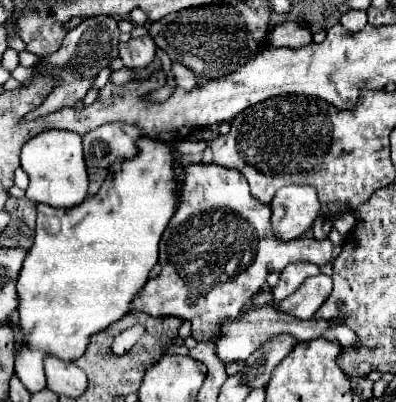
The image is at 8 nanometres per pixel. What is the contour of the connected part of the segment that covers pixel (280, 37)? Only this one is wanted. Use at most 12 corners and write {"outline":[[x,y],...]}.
{"outline":[[300,22],[272,28],[270,46],[300,48],[312,34]]}

